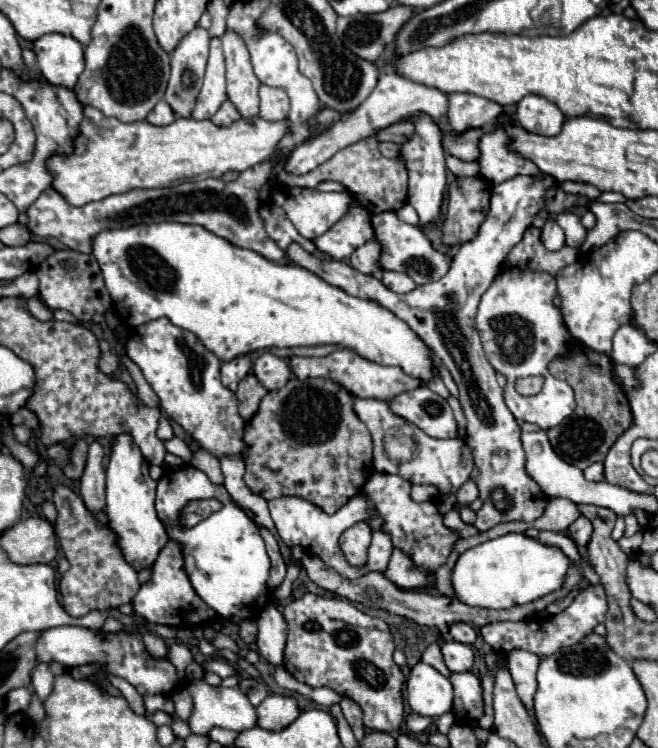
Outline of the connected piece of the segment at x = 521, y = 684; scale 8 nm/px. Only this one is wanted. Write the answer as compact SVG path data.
M511 650L511 652L507 652L507 666L513 676L521 702L525 704L527 712L533 716L533 696L535 696L535 688L537 688L535 672L539 666L539 656L535 656L533 652L527 652L527 650Z

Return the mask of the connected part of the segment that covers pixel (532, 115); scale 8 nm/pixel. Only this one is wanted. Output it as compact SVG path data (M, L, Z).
M525 96L517 104L517 122L529 132L539 132L543 136L555 136L563 126L563 112L543 96Z

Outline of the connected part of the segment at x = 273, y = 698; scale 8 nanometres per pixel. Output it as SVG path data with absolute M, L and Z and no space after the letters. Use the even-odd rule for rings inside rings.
M271 694L257 708L257 726L263 730L279 732L299 716L297 702L291 696Z

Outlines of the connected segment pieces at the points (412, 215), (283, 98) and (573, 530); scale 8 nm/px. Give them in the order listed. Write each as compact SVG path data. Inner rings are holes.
M405 204L405 206L397 212L397 216L399 216L399 220L403 220L403 222L407 222L407 224L413 224L413 226L417 226L417 222L419 222L417 212L415 212L415 208L411 208L411 204Z
M261 84L259 86L259 116L265 120L283 120L287 118L287 110L289 110L289 98L281 88L271 88Z
M579 516L571 526L569 526L569 536L575 540L577 546L587 546L589 538L591 538L593 526L585 516Z

